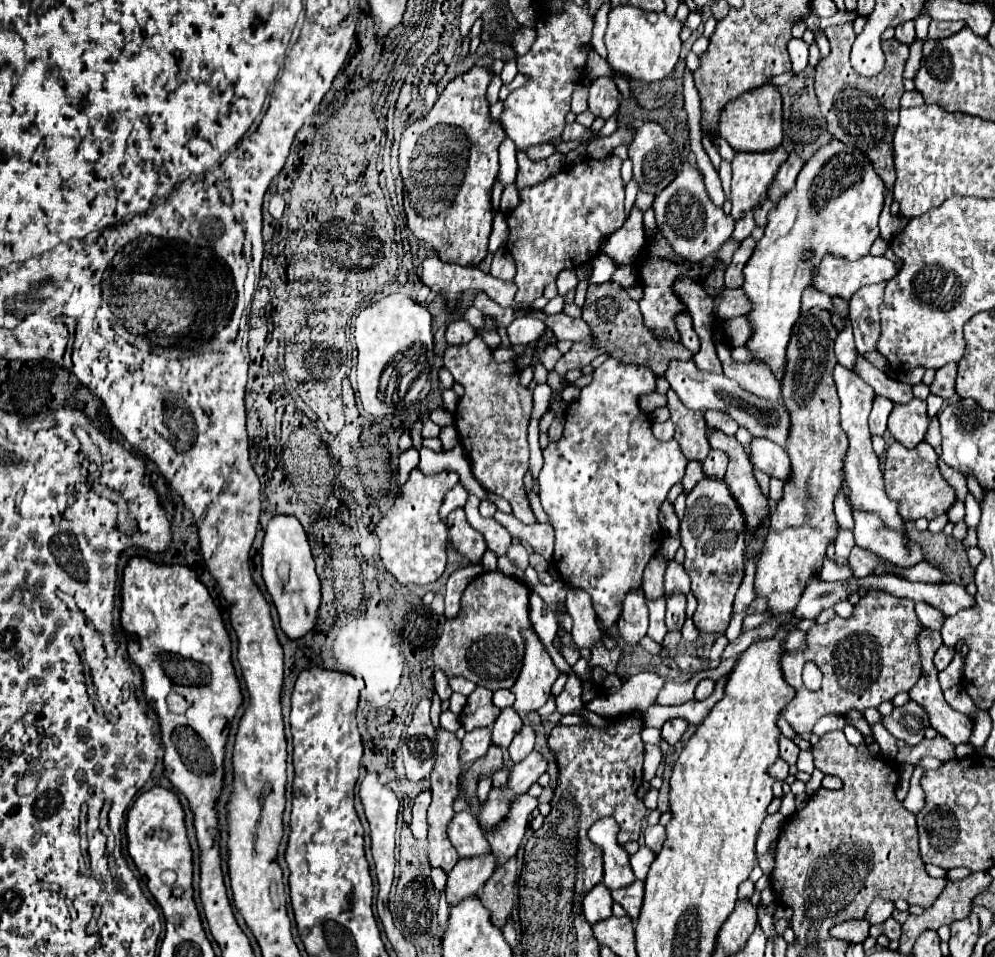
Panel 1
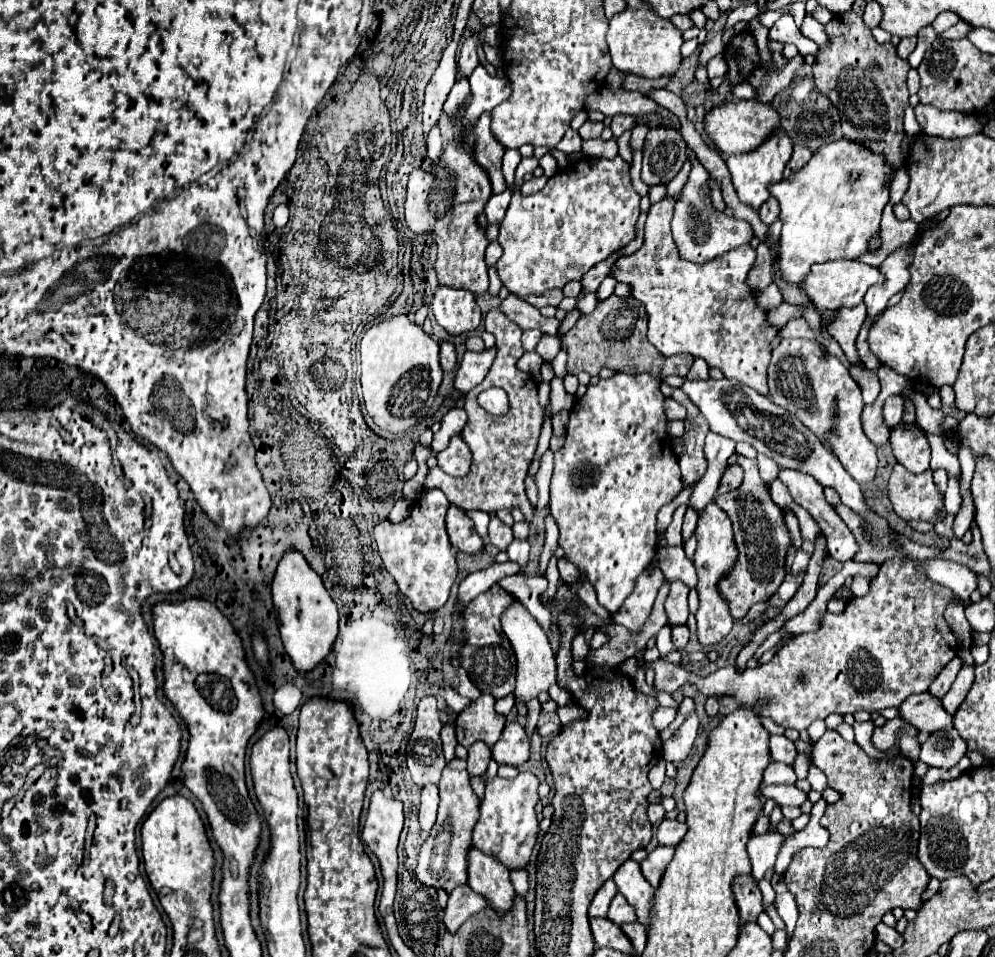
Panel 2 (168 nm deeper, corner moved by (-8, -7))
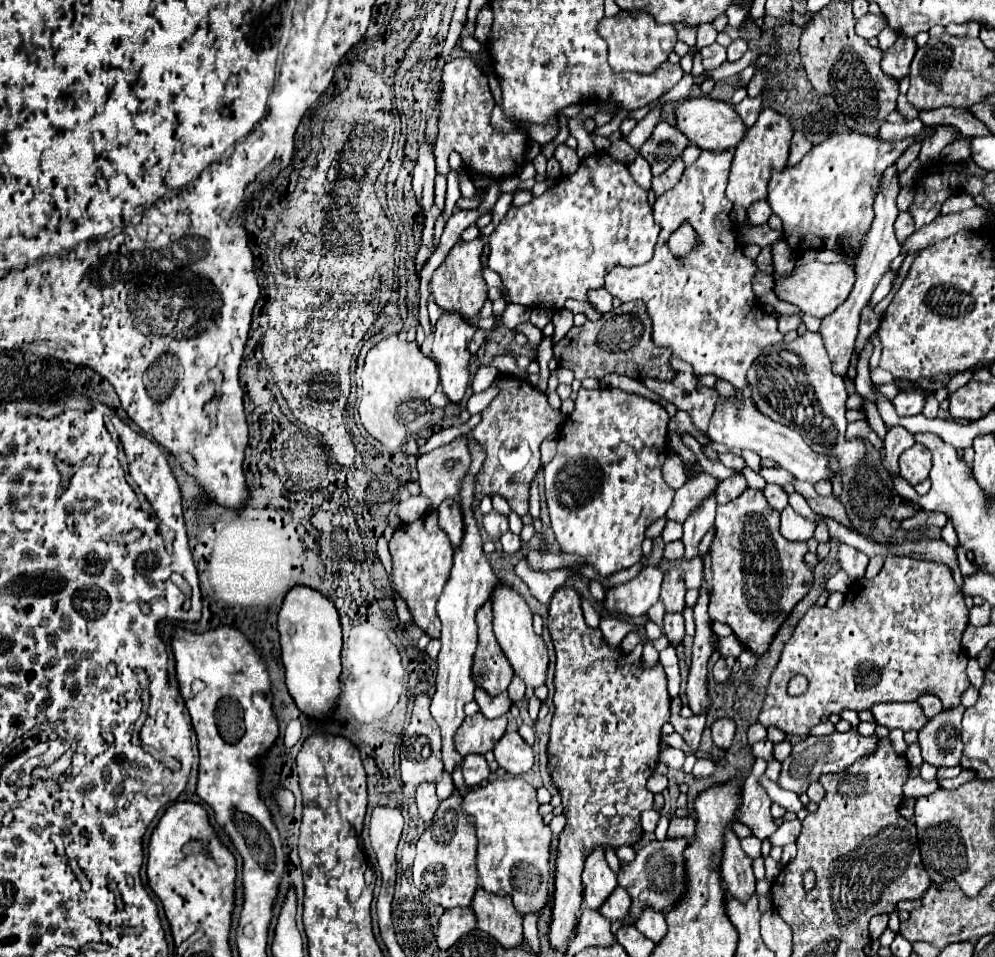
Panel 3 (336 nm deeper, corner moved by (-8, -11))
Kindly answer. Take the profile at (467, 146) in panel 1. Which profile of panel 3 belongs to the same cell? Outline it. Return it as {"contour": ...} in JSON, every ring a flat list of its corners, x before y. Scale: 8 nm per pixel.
{"contour":[[457,242,457,246,451,248,443,264,435,270,431,278,431,294,435,296,435,302,441,310,457,310,463,314,465,320,471,320,479,314,487,300,487,284,481,276,481,252,483,244]]}

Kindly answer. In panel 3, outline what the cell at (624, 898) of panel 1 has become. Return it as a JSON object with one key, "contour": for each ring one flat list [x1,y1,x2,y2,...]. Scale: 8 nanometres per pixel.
{"contour":[[615,888,615,892,607,898,607,904,603,904,603,908,599,910,605,918,609,918,611,922,623,920,631,910,631,898,627,896,627,892,623,888]]}

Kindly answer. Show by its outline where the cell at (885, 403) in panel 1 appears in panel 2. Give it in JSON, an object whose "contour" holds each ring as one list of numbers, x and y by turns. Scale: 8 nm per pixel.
{"contour":[[891,396,885,400,885,406,883,406,883,418,885,418,885,424,887,426,897,426,901,422,901,416,903,416,903,408,905,408,905,398,903,396]]}

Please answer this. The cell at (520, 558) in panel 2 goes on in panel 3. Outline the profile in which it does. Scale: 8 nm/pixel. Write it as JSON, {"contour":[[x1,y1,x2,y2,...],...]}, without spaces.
{"contour":[[507,532,507,534,501,538,501,546,503,546,503,552,505,552,505,554,513,556,513,554,517,554,517,552,521,550,521,538,519,538,517,534,513,534,513,532]]}

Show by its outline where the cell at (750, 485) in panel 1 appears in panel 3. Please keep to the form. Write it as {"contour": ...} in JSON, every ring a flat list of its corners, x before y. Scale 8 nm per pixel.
{"contour":[[747,488,737,500,719,504,717,506,717,520,715,520,715,540,711,546,711,572,713,572,713,590,711,590,711,602,709,602,709,616,711,620,719,620,723,624,729,624,739,638,741,644,745,644,747,650,755,654,763,654,769,648,769,642,773,640,773,634,783,624,783,620,789,616,793,606,809,592,813,572,803,562,803,556,807,554,807,542,791,542,781,536,779,532,779,512,773,510,763,496,761,490]]}

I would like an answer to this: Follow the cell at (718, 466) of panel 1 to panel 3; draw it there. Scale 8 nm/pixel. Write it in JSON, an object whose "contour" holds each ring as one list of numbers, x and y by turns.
{"contour":[[735,472,733,476,719,482,719,486,717,486,717,502,727,504,727,502,735,500,745,488,747,488,745,476,741,472]]}

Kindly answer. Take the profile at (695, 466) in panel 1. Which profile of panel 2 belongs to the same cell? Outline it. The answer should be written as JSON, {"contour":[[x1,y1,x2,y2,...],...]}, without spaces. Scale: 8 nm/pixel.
{"contour":[[687,508,687,514,685,514,685,522,683,522,683,542,689,540,695,532,695,526,697,526,697,512,693,512,691,508]]}

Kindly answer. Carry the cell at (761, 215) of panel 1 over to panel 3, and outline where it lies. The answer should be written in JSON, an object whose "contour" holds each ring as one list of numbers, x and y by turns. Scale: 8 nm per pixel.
{"contour":[[759,200,759,202,755,202,753,206,749,206,747,214,749,214,749,222,757,226,757,224,767,224,767,220,769,220,769,216,771,216,773,212,771,212,767,200]]}

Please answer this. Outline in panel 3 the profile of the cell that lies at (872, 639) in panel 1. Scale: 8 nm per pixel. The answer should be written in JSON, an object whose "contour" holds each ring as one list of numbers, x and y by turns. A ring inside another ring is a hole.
{"contour":[[887,556,875,578,861,578,849,586,845,604,837,612,813,604,799,620,767,684,759,722,805,738,823,716,841,714,847,708,861,712,867,708,871,710,881,702,913,702,927,692,937,694,945,708,957,706,961,694,969,686,965,674,969,658,961,648,961,634,967,626,967,618,969,610,947,564,921,562,907,556],[795,674,803,674,809,680,809,688,801,696,787,694,787,682]]}

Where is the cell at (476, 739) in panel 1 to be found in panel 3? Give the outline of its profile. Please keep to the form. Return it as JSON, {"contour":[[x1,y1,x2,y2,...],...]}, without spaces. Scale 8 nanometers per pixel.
{"contour":[[469,754,467,758,463,758,463,778,465,778,465,784,477,786,487,776,489,776,489,766,487,766,485,756]]}

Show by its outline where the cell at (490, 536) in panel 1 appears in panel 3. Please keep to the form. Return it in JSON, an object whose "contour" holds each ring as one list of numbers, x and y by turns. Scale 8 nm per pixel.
{"contour":[[489,512,485,518,483,518,483,526,487,530,487,534,495,540,499,540,505,532,509,532,509,526,507,526,507,518,501,516,499,512]]}

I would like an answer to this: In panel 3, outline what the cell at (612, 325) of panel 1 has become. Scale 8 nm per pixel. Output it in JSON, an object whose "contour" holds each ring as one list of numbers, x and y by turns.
{"contour":[[625,302,611,312,605,312,599,320,585,322,583,326,573,326,563,340,555,344,555,360,559,366,575,372,577,380,597,378,605,374,625,374,633,380,657,378,673,380,677,374,669,364,671,352,655,348,651,340,651,318,643,302]]}

